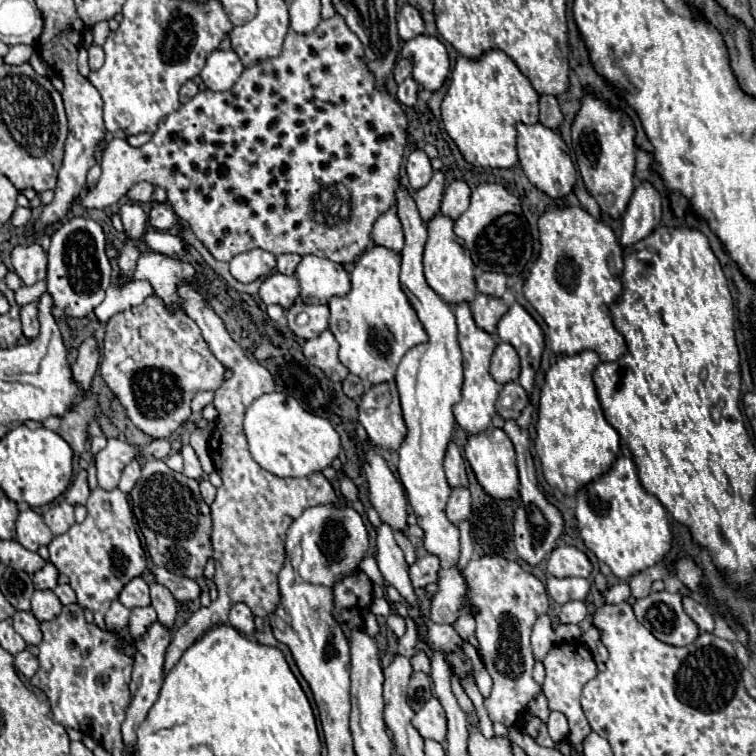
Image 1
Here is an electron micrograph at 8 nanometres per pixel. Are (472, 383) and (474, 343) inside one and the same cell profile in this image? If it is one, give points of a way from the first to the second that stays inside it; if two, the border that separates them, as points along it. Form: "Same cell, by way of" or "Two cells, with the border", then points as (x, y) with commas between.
Same cell, by way of (474, 359)

